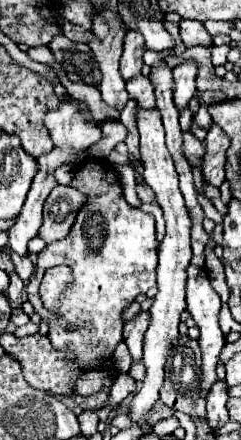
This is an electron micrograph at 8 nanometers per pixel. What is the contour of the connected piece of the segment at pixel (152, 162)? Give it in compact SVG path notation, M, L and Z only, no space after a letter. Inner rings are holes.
M137 104L137 128L141 134L141 156L143 156L143 178L145 182L153 188L157 204L165 212L167 220L167 234L159 246L159 266L157 266L157 286L159 292L153 298L151 306L151 324L145 334L145 344L143 344L143 364L147 366L147 376L143 380L141 390L133 396L131 406L129 406L129 416L135 424L145 424L147 420L143 418L159 400L159 390L163 386L163 376L165 376L165 362L169 356L169 350L173 342L179 338L177 326L179 326L179 316L185 310L185 282L187 282L187 266L193 258L191 254L191 218L187 212L183 196L179 194L179 182L175 174L175 166L171 162L171 154L167 154L165 146L165 134L163 134L163 124L159 118L159 110L143 110Z

